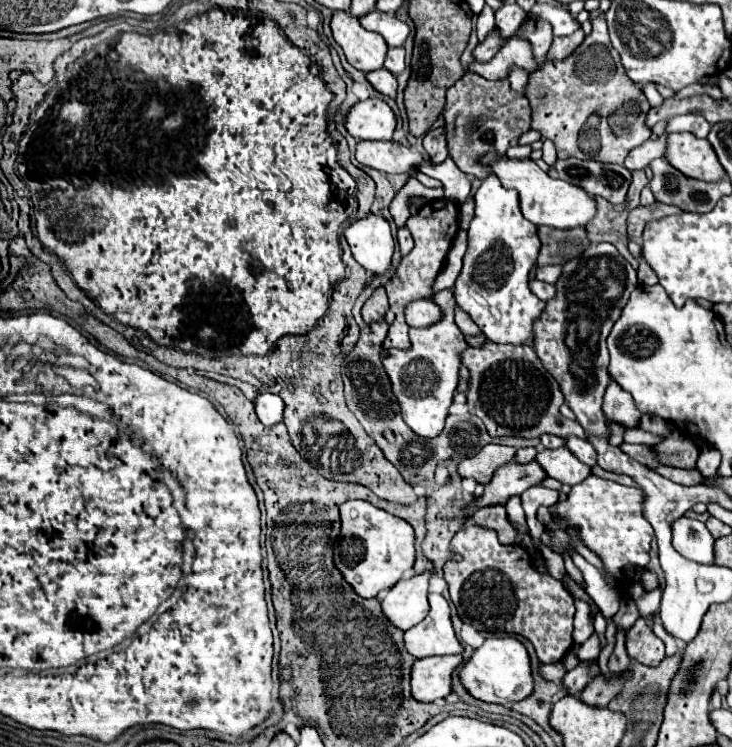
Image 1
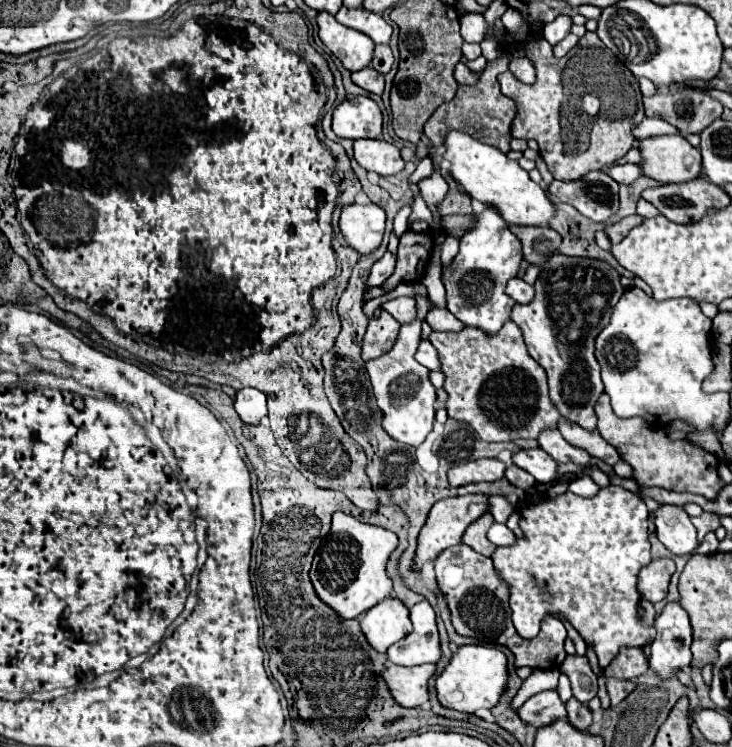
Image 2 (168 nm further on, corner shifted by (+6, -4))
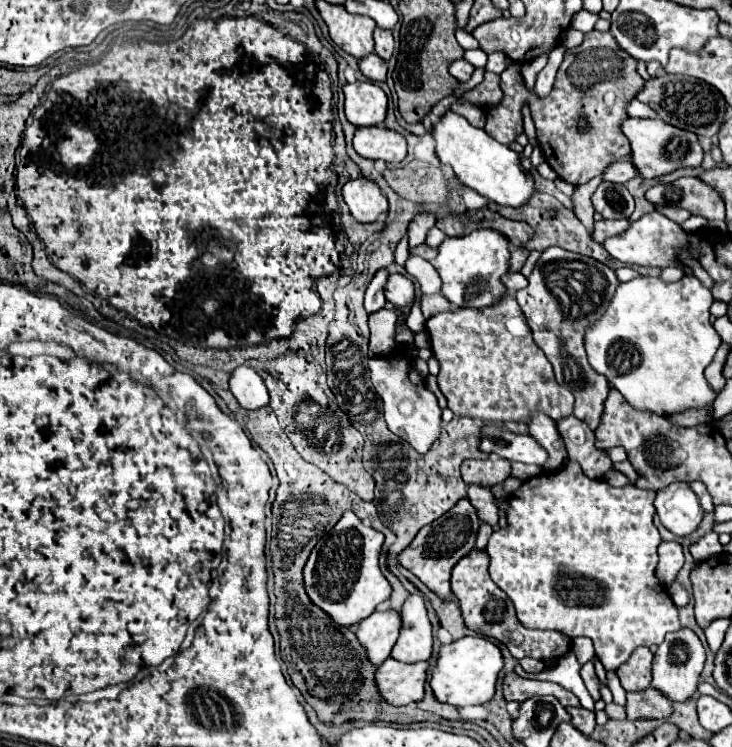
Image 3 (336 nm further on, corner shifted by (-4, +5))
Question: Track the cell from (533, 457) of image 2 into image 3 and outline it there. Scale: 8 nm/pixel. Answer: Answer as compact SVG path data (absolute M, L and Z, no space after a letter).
M485 424L485 428L481 430L479 450L497 454L499 458L505 458L509 462L543 466L547 460L547 452L531 436L503 430L497 424Z

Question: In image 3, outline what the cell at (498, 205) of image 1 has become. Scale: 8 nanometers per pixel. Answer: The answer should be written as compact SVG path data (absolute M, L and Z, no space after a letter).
M475 230L467 236L445 238L439 246L439 254L429 260L441 276L441 294L455 306L485 308L495 304L507 288L501 284L501 276L507 274L509 242L497 230Z

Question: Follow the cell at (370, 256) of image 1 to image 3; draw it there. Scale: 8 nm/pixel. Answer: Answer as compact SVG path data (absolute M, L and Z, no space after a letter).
M367 178L349 180L343 186L343 198L351 210L351 214L359 222L373 222L383 212L387 212L389 202L379 190L379 186Z

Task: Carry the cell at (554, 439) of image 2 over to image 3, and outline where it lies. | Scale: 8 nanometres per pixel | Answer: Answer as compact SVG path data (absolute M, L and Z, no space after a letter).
M537 412L535 416L527 418L527 426L529 426L529 436L533 436L539 442L539 446L543 446L549 454L547 462L543 464L543 470L553 472L553 470L563 468L563 464L567 460L567 450L557 432L555 422L547 414Z

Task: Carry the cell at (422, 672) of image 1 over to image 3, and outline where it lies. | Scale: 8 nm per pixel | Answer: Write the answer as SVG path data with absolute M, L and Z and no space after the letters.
M387 658L375 672L375 684L385 702L393 706L407 706L423 698L423 688L427 680L427 662L403 664Z

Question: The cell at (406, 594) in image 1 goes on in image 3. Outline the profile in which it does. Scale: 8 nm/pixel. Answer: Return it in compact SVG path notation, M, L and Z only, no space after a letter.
M393 610L373 612L369 618L357 624L355 634L359 638L359 644L363 644L363 648L367 650L367 658L373 666L379 666L389 658L399 630L401 618Z

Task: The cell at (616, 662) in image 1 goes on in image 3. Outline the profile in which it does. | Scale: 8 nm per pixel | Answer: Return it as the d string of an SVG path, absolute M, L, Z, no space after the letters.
M653 688L645 692L629 692L625 708L629 720L655 720L669 718L673 714L671 702Z

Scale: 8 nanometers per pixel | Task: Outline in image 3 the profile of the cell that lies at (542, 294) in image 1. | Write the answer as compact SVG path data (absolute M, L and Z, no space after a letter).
M509 272L507 276L503 276L503 284L509 288L509 292L517 292L527 286L527 278L521 272Z

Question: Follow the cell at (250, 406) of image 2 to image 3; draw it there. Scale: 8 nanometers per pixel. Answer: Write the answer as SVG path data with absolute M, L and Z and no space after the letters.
M237 366L229 378L229 390L247 410L259 410L269 404L269 392L263 378L249 366Z

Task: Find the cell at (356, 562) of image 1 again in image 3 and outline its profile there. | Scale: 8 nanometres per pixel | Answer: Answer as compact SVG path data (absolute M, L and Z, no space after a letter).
M349 510L311 550L303 568L305 592L337 626L359 624L375 612L377 604L391 596L391 586L379 570L381 546L383 534L371 526L363 526L363 522Z

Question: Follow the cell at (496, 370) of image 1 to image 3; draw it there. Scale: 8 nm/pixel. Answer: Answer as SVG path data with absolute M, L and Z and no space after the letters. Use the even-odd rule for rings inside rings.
M507 292L503 302L487 306L487 310L453 306L449 312L439 312L425 322L433 356L441 368L437 384L453 414L483 418L487 422L525 422L531 412L545 412L553 420L573 412L573 394L555 382L553 368L528 334L525 318L515 316L523 314L515 296ZM515 334L525 336L519 338Z

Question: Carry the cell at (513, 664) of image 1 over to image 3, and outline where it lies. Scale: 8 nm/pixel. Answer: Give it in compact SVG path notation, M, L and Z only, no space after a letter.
M465 636L457 642L439 648L437 664L431 672L431 690L435 698L443 704L451 706L469 706L469 704L485 704L495 694L497 674L503 668L501 650L483 636Z

